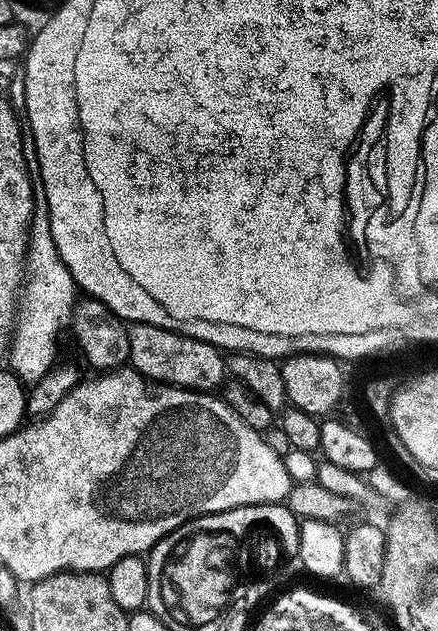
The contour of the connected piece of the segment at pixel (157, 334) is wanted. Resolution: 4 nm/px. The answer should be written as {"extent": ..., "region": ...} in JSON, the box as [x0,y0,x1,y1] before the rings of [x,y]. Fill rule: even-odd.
{"extent":[129,322,226,392],"region":[[[137,322],[129,329],[131,369],[151,382],[162,382],[166,386],[180,386],[183,390],[216,392],[226,381],[225,355],[208,342],[188,338],[184,332],[165,326]]]}

